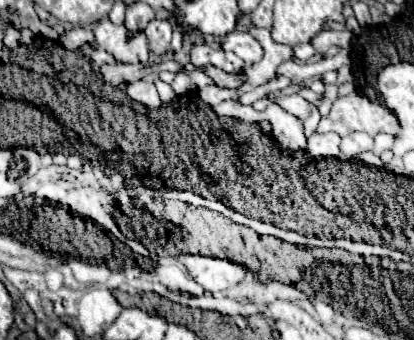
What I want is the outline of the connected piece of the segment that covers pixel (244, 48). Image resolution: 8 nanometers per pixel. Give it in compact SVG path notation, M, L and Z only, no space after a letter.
M229 33L223 41L223 49L225 51L233 51L239 59L243 59L245 67L251 67L253 63L261 61L263 57L263 47L257 43L255 37L251 37L249 33Z

